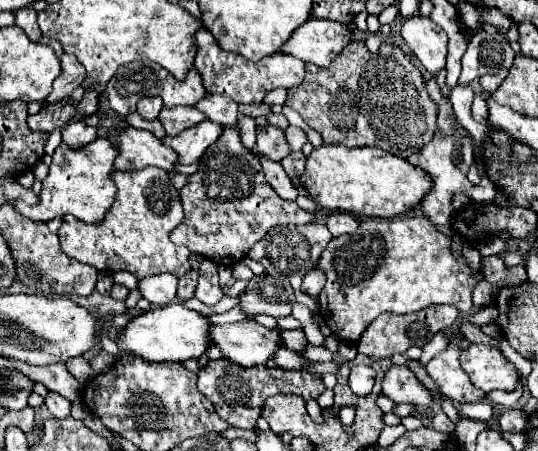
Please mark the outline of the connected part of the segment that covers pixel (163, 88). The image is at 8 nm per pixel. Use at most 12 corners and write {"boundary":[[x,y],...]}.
{"boundary":[[129,63],[107,83],[117,115],[159,95],[165,107],[193,107],[205,95],[197,69],[179,83],[157,63]]}

